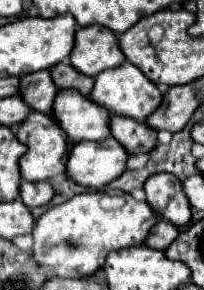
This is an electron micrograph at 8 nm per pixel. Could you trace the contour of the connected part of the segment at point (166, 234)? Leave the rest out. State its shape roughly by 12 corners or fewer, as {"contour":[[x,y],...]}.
{"contour":[[159,220],[143,244],[165,250],[179,230],[167,220]]}

